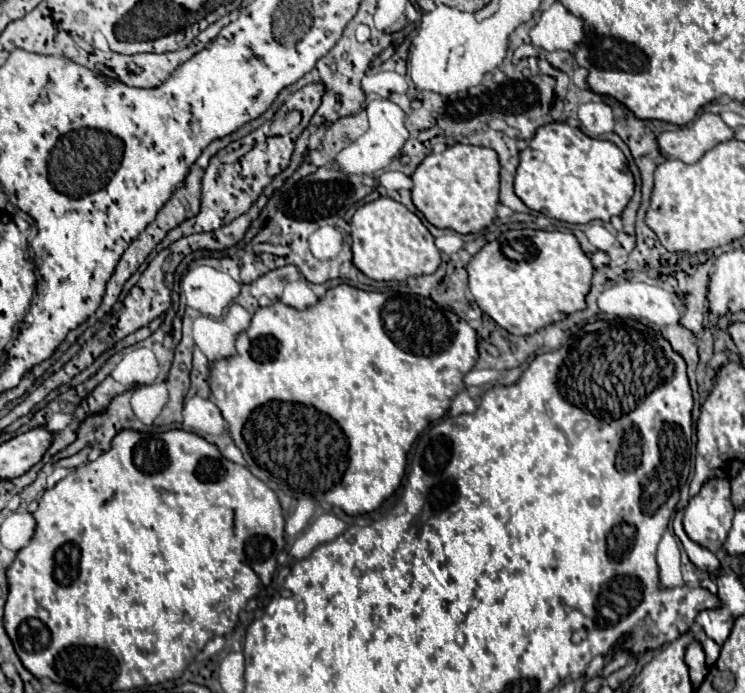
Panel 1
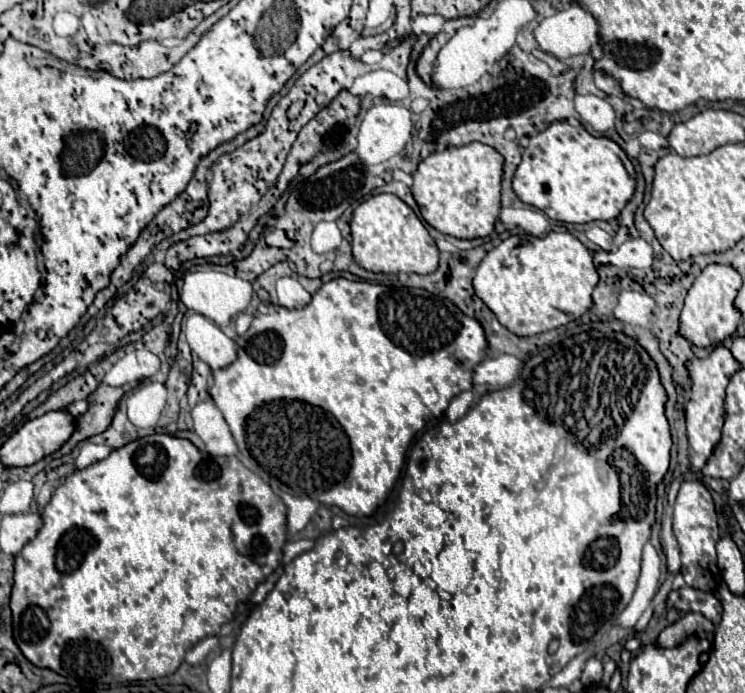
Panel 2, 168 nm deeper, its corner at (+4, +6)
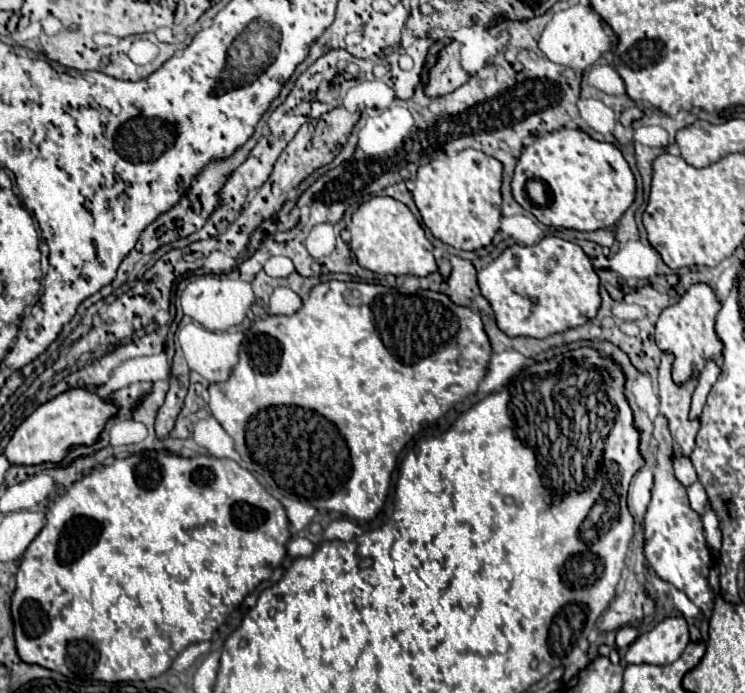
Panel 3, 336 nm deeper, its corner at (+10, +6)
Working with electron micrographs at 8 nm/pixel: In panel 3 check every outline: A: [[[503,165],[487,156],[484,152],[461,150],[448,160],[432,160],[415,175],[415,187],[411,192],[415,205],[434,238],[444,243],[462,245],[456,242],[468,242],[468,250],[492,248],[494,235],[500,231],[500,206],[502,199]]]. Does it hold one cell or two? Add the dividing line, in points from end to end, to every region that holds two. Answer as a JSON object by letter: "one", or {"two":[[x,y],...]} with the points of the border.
{"A":"one"}

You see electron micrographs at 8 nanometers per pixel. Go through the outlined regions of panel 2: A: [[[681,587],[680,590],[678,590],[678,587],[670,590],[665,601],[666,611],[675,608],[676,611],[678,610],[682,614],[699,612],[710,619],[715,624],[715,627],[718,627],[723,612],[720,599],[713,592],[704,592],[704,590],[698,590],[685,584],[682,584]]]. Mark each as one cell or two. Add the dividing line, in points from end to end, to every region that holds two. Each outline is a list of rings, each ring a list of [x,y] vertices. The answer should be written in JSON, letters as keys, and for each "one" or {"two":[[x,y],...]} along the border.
{"A":"one"}

